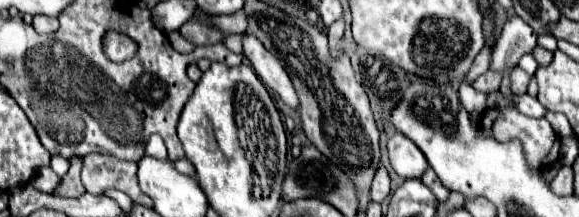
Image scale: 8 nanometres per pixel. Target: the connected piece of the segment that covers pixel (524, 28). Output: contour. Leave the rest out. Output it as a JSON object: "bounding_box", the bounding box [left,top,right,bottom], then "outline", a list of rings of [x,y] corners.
{"bounding_box":[489,16,537,96],"outline":[[[519,16],[505,22],[501,36],[495,40],[491,50],[489,68],[501,74],[501,94],[511,96],[509,72],[517,66],[519,58],[537,46],[537,34]]]}

